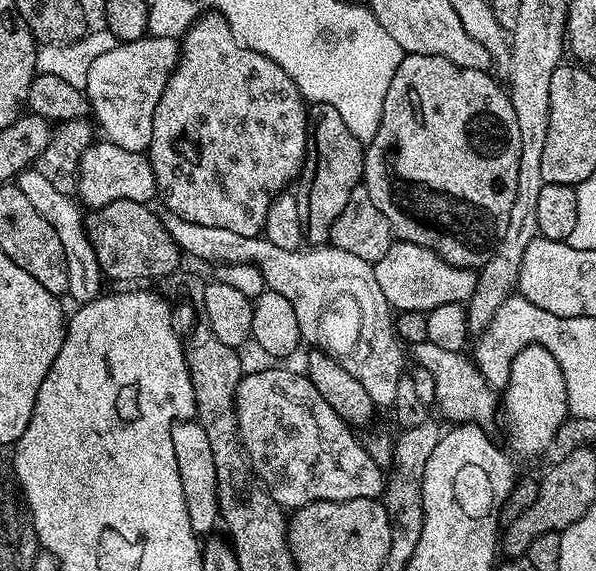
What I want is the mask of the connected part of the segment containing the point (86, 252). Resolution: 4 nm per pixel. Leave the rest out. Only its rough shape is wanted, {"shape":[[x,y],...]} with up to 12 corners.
{"shape":[[36,167],[16,178],[52,223],[68,263],[69,296],[95,301],[104,278],[84,213]]}

